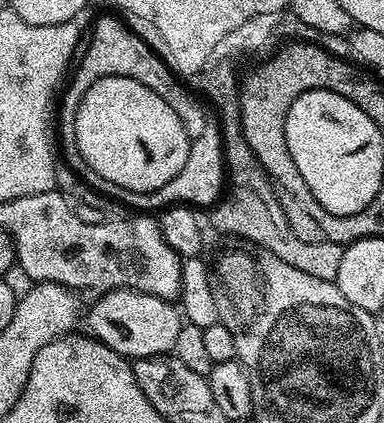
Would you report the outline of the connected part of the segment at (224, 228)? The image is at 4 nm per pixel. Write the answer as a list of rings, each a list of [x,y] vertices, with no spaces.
[[[217,54],[217,58],[213,58],[209,66],[205,66],[205,74],[201,74],[197,82],[205,86],[204,97],[217,109],[216,125],[219,127],[225,157],[227,185],[220,200],[208,211],[209,220],[214,228],[221,234],[234,234],[237,237],[234,239],[241,242],[253,242],[256,246],[267,248],[267,252],[275,252],[279,260],[291,264],[291,268],[299,268],[299,272],[307,272],[307,276],[336,282],[345,247],[337,242],[332,242],[330,246],[324,246],[322,242],[308,243],[295,236],[290,215],[285,215],[285,210],[277,199],[278,191],[274,183],[259,164],[255,152],[251,152],[247,136],[243,136],[239,70],[229,70],[225,54]]]

